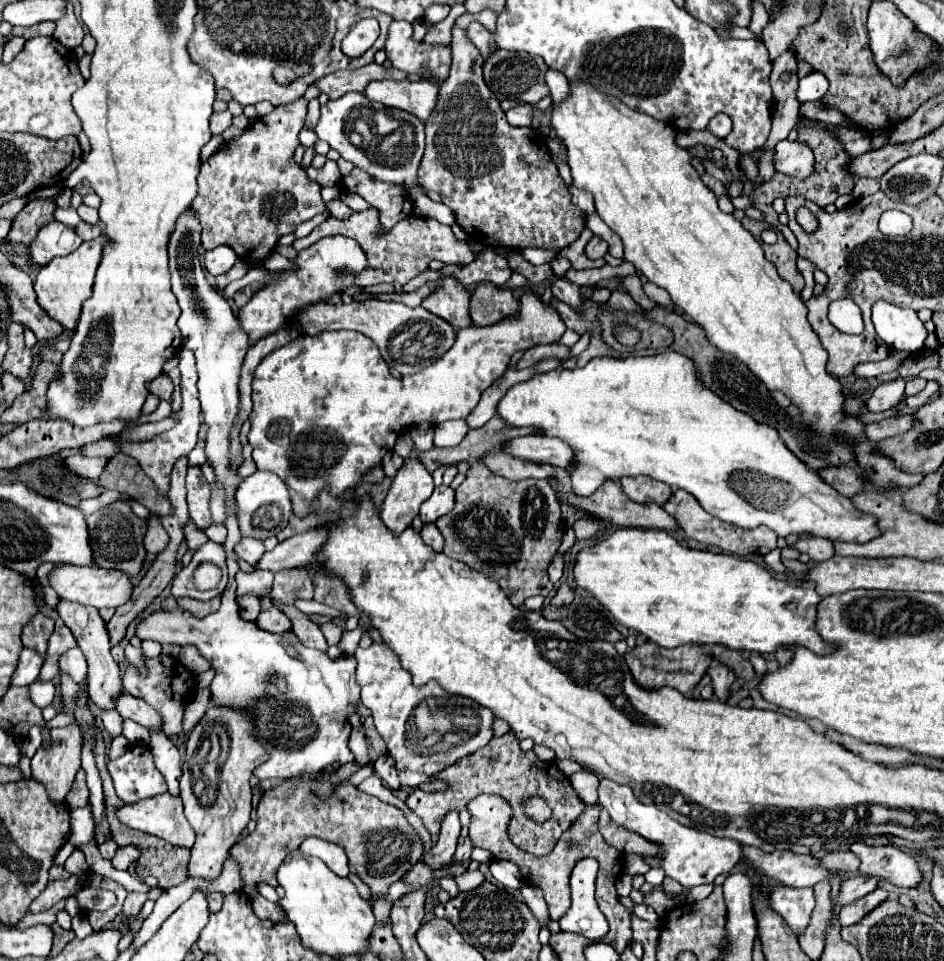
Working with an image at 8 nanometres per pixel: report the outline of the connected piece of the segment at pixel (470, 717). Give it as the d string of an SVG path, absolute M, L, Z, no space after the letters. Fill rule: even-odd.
M373 643L367 649L357 647L355 659L357 659L357 683L361 685L361 703L371 709L375 727L383 737L383 741L387 743L387 751L395 759L397 771L409 769L409 771L433 775L457 763L465 755L471 755L479 747L485 747L491 741L493 721L495 721L495 715L491 709L481 707L473 699L447 693L445 689L441 689L437 681L429 681L423 687L415 687L411 683L409 671L401 667L399 657L385 643L381 645ZM431 697L441 699L441 717L435 715L437 709L433 709L429 703L429 713L431 713L429 719L435 719L435 721L441 719L443 723L441 735L439 735L439 729L433 729L427 735L425 731L419 731L419 705L423 705L423 701ZM453 719L459 719L459 721L453 725Z

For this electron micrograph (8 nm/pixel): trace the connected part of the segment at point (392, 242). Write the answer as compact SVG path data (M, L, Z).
M369 207L365 211L359 211L359 213L353 213L349 219L335 219L335 217L329 217L325 223L321 223L319 227L315 227L307 237L303 239L297 239L293 243L293 247L297 251L303 251L305 247L311 247L313 243L317 243L319 239L323 237L331 237L331 235L342 235L345 237L353 237L363 253L367 255L367 267L365 271L361 271L357 277L355 277L355 287L371 287L371 285L379 285L379 283L399 283L399 285L405 285L409 283L415 275L419 275L421 271L427 269L429 261L437 259L445 265L453 263L461 263L461 265L467 265L471 261L475 261L475 253L473 249L463 243L463 241L457 241L451 227L447 225L441 225L437 219L433 217L423 217L423 219L417 219L417 217L407 217L403 221L399 221L395 225L395 229L391 229L389 233L383 233L377 237L377 231L379 231L379 213L375 207Z

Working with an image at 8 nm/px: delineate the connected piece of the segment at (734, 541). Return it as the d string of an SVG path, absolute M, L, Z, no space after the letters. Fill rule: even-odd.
M683 489L675 491L675 493L671 495L671 499L663 505L663 509L665 509L669 515L675 517L677 525L685 531L685 535L687 535L689 539L695 539L695 541L699 541L699 543L703 543L703 545L719 547L723 553L731 553L731 555L739 555L739 557L745 557L745 555L749 555L749 553L753 553L753 555L767 555L769 551L773 551L773 549L777 547L777 535L775 535L771 529L767 529L767 527L743 529L743 527L735 527L735 525L731 525L731 523L725 523L725 521L721 521L721 519L709 515L709 513L699 505L699 501L697 501L691 493L687 493L687 491L683 491Z

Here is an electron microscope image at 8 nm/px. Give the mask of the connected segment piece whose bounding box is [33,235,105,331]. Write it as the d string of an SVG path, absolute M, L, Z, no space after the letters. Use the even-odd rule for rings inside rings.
M103 235L95 241L83 243L77 251L73 251L67 257L55 257L51 263L41 267L33 281L33 289L37 293L37 303L39 307L57 323L61 323L65 329L75 331L79 315L81 315L81 303L91 297L91 283L95 279L95 271L99 267L101 259L101 249L103 249Z

